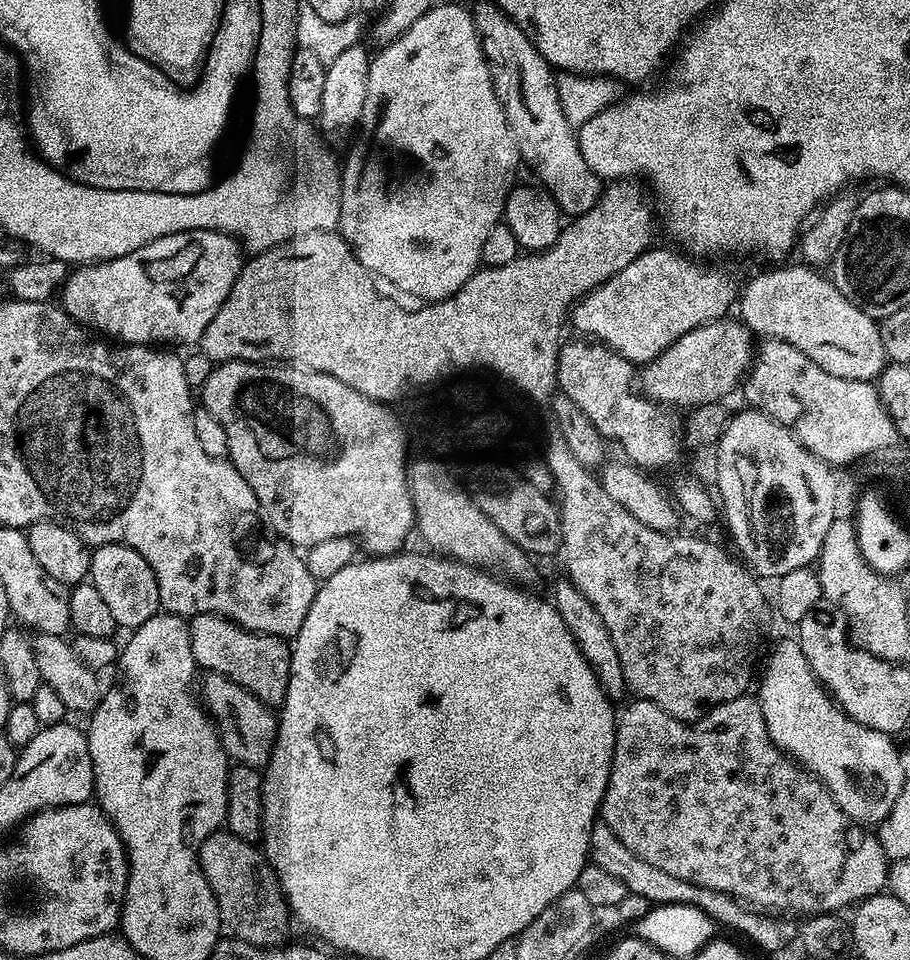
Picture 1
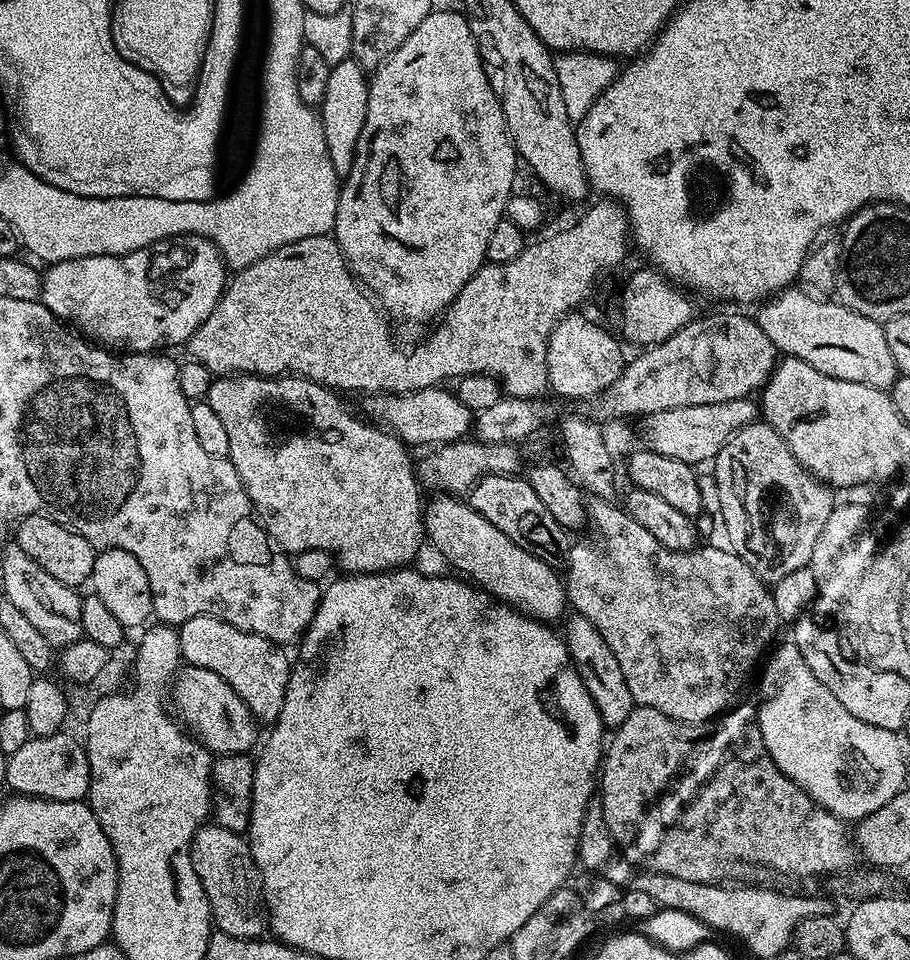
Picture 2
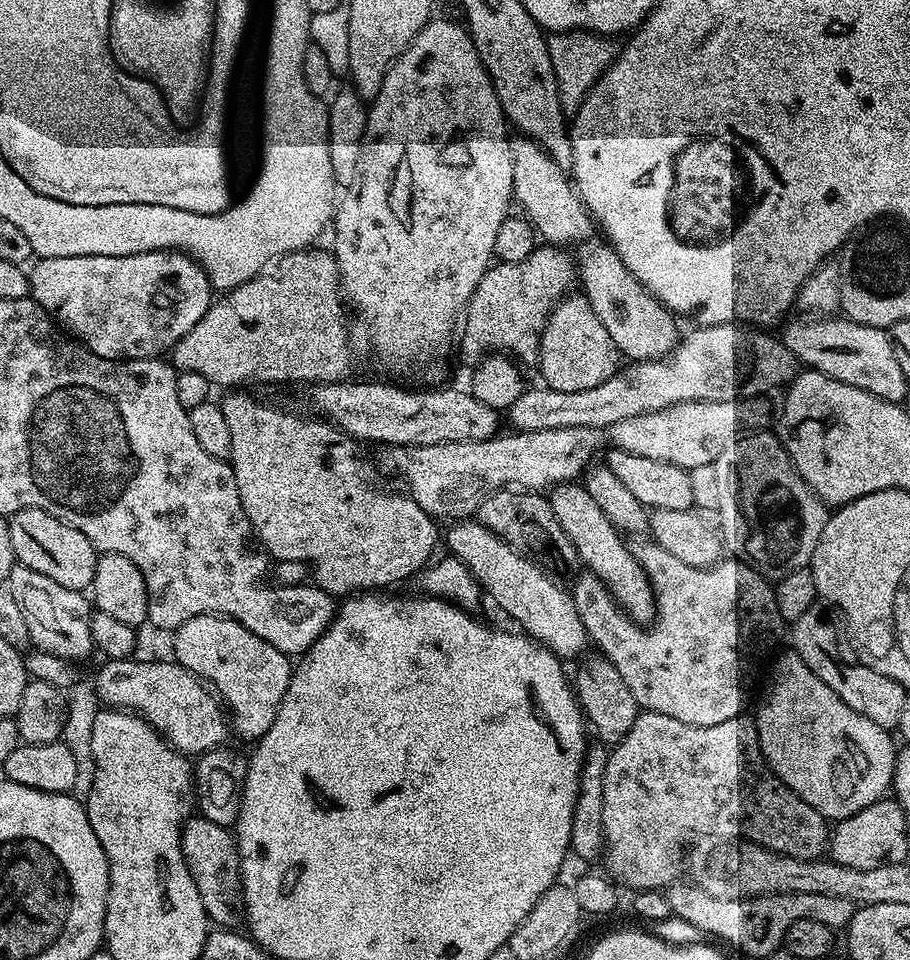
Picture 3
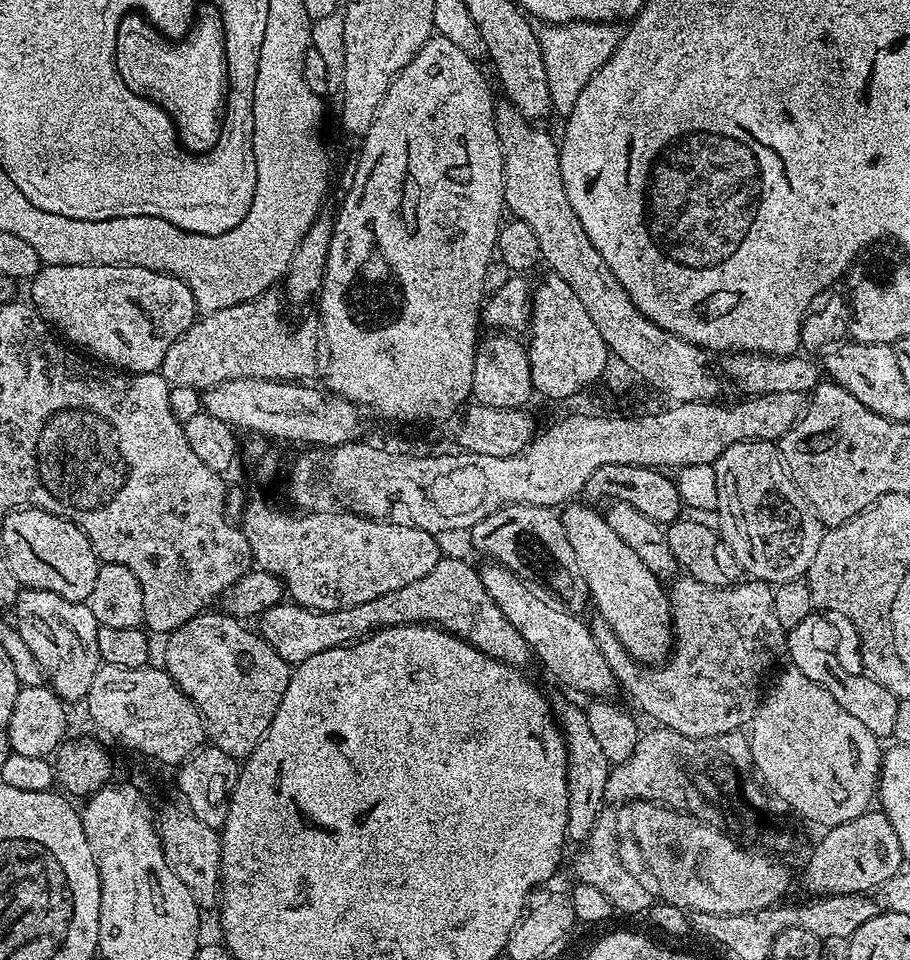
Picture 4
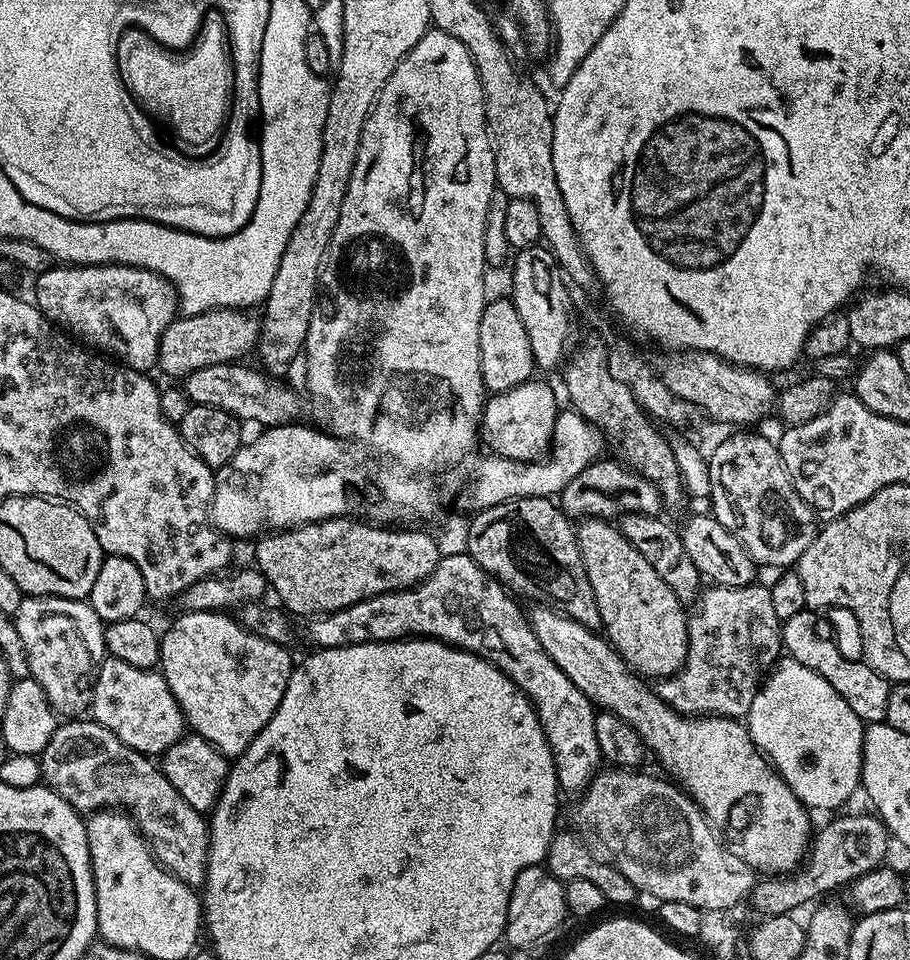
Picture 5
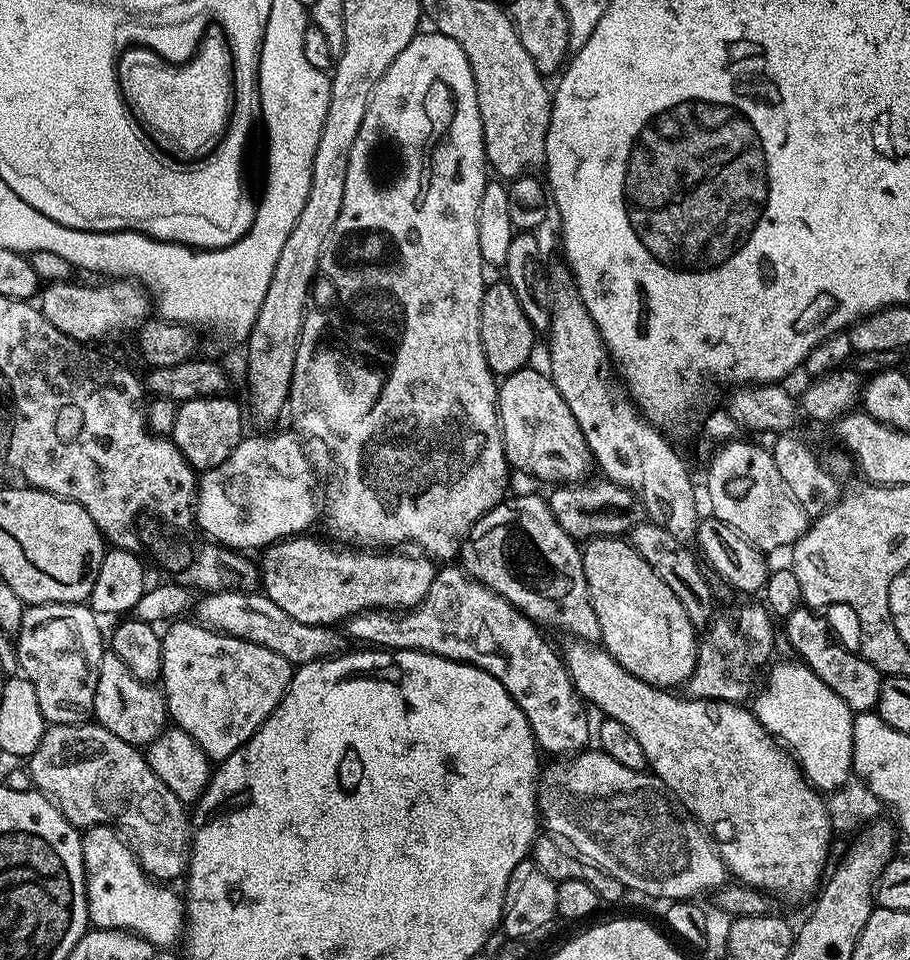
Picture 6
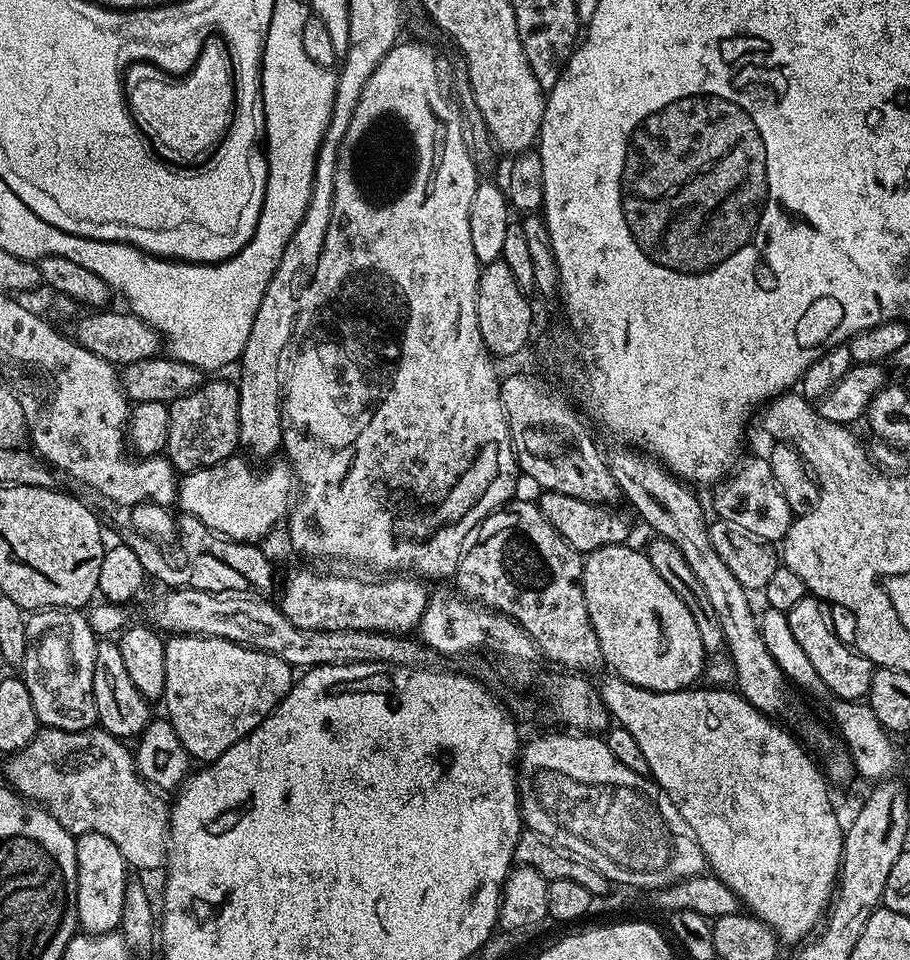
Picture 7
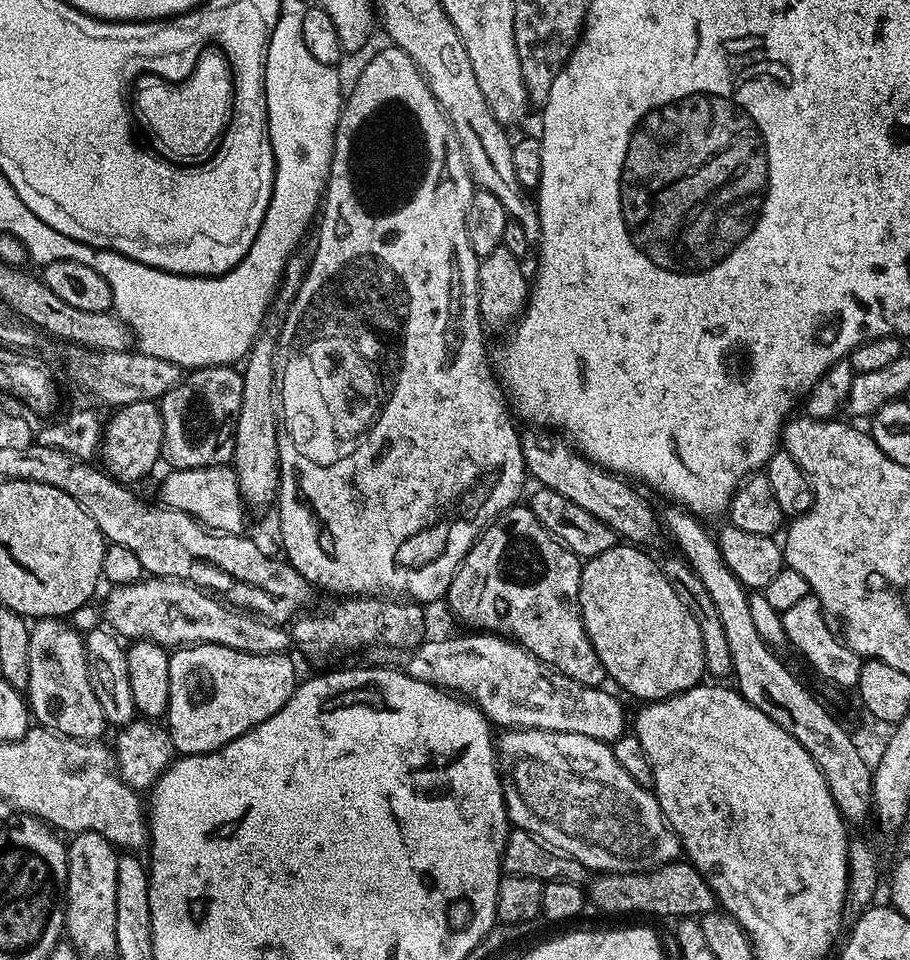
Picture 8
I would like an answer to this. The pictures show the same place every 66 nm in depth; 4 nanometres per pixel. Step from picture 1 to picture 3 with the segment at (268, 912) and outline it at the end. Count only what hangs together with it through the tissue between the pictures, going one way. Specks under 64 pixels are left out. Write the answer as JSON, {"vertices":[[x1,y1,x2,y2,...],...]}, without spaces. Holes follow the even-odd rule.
{"vertices":[[199,814,189,815,180,833,180,845,184,860,198,886,198,894,204,903,208,919,216,926,232,926,242,912,240,890,240,856,236,849,235,835,225,825,210,822]]}

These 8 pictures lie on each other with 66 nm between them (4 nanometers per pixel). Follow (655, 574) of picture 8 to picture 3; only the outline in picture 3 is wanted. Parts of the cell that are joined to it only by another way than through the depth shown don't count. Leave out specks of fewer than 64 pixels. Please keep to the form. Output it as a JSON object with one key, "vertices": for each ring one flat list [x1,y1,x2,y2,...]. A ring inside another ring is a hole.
{"vertices":[[583,483,556,484,547,493,546,499,554,510,554,518,558,518,558,526,562,526,566,538,570,538,570,542,576,547,576,560,584,563,588,567,585,569,607,586,610,595,631,620,645,626,651,624,656,618,656,599,652,593,652,584,634,558,631,547,627,543,624,545,621,533,610,522,610,518,602,514,598,502,590,498]]}

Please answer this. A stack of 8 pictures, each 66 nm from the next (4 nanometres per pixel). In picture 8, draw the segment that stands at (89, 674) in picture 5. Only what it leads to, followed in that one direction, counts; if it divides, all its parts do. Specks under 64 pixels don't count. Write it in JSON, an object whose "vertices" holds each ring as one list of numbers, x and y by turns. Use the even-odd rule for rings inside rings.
{"vertices":[[40,618,31,625,30,686,26,699,37,725,75,740,99,741,106,729,104,711,88,677,84,636,60,618]]}

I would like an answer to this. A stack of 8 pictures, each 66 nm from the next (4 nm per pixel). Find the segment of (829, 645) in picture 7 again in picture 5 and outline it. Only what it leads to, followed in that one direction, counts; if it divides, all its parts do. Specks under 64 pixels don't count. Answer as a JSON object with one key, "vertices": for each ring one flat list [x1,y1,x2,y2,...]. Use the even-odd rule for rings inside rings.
{"vertices":[[805,610,794,614,794,618,783,621,783,651,802,662,802,666,814,670,814,674,826,678,826,682,830,682,830,686,838,690,846,706,850,706,850,710,854,710,854,714,858,714,858,718,864,721,865,725,883,721,886,702,890,698,890,681,875,672,869,664,865,664,863,659,851,660,850,657,843,656,832,637,832,624,824,616,827,615,816,610]]}

